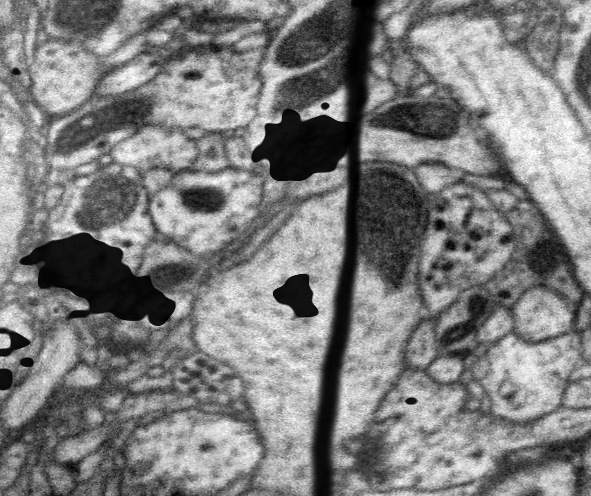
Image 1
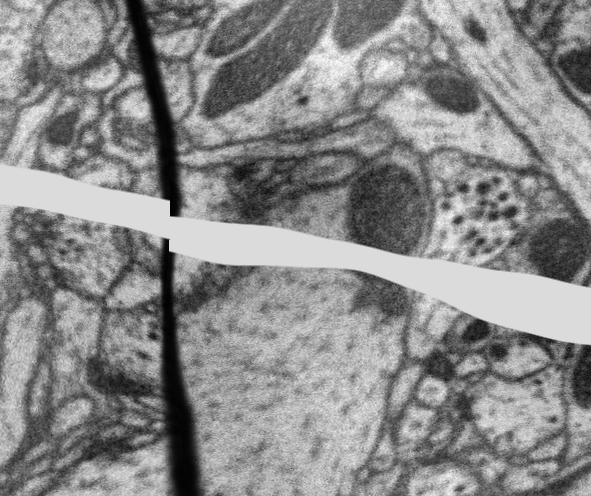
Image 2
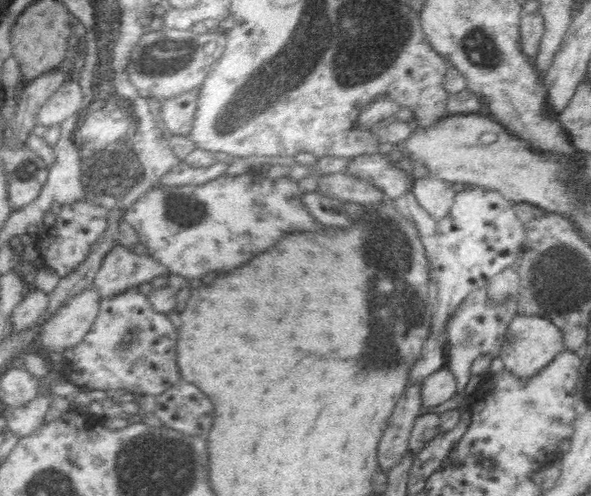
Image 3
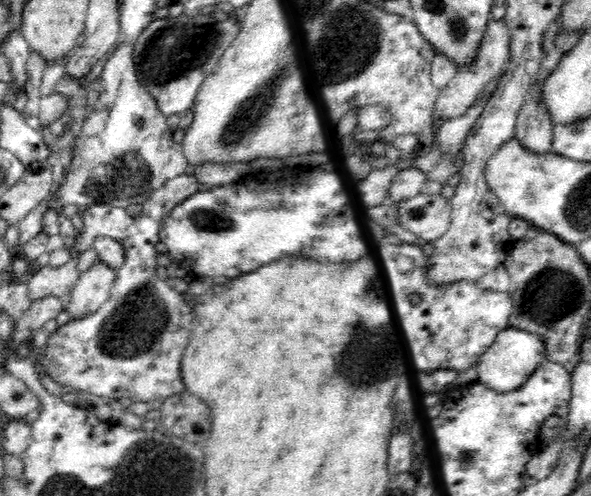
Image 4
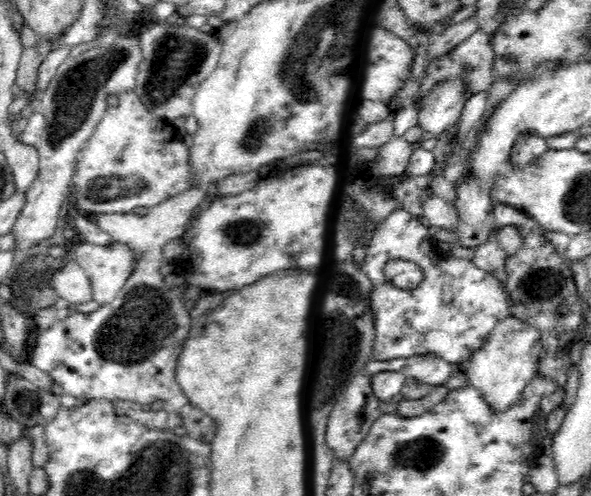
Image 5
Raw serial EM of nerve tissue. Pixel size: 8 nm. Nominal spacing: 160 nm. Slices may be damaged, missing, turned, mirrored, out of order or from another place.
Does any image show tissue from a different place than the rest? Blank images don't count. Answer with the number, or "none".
none

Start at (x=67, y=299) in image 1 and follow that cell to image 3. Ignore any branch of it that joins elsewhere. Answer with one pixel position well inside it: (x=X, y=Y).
(x=120, y=270)

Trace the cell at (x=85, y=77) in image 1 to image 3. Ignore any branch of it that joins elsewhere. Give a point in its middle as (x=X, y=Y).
(x=38, y=40)

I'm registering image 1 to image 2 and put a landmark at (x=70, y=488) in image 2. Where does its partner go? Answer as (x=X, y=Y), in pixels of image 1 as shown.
(x=57, y=466)

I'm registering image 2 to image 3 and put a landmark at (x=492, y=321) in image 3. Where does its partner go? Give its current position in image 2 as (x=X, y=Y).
(x=471, y=340)

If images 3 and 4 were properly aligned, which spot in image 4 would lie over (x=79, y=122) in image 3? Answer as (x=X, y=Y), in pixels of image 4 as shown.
(x=99, y=116)

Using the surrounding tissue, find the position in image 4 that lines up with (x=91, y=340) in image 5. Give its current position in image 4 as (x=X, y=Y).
(x=83, y=338)

